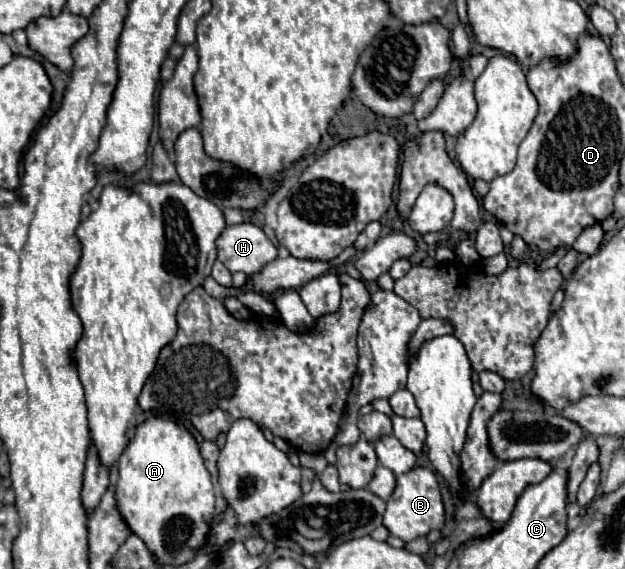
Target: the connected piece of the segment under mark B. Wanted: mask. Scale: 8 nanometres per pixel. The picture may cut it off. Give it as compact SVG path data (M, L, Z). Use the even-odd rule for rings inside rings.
M413 468L407 474L397 476L395 492L387 500L387 510L383 516L383 526L389 530L389 534L401 538L403 542L409 542L419 536L427 536L429 530L441 530L443 524L445 508L435 474L429 468Z

